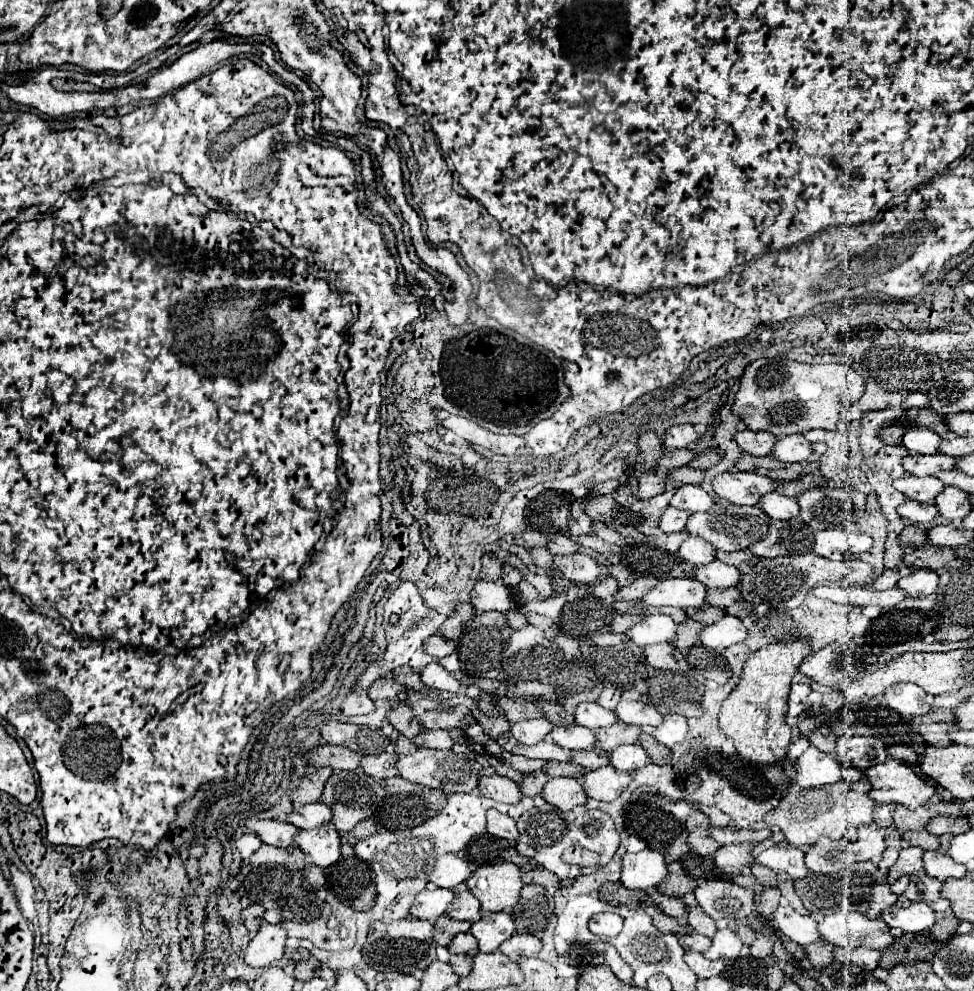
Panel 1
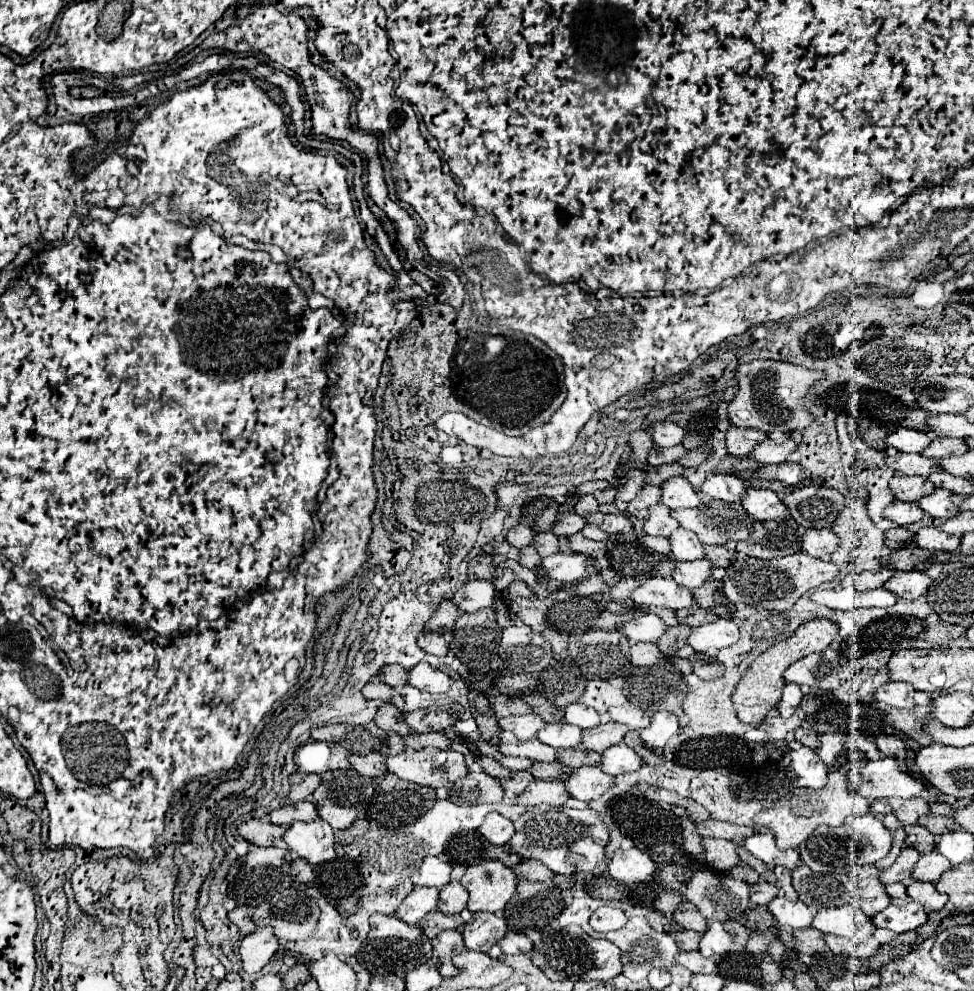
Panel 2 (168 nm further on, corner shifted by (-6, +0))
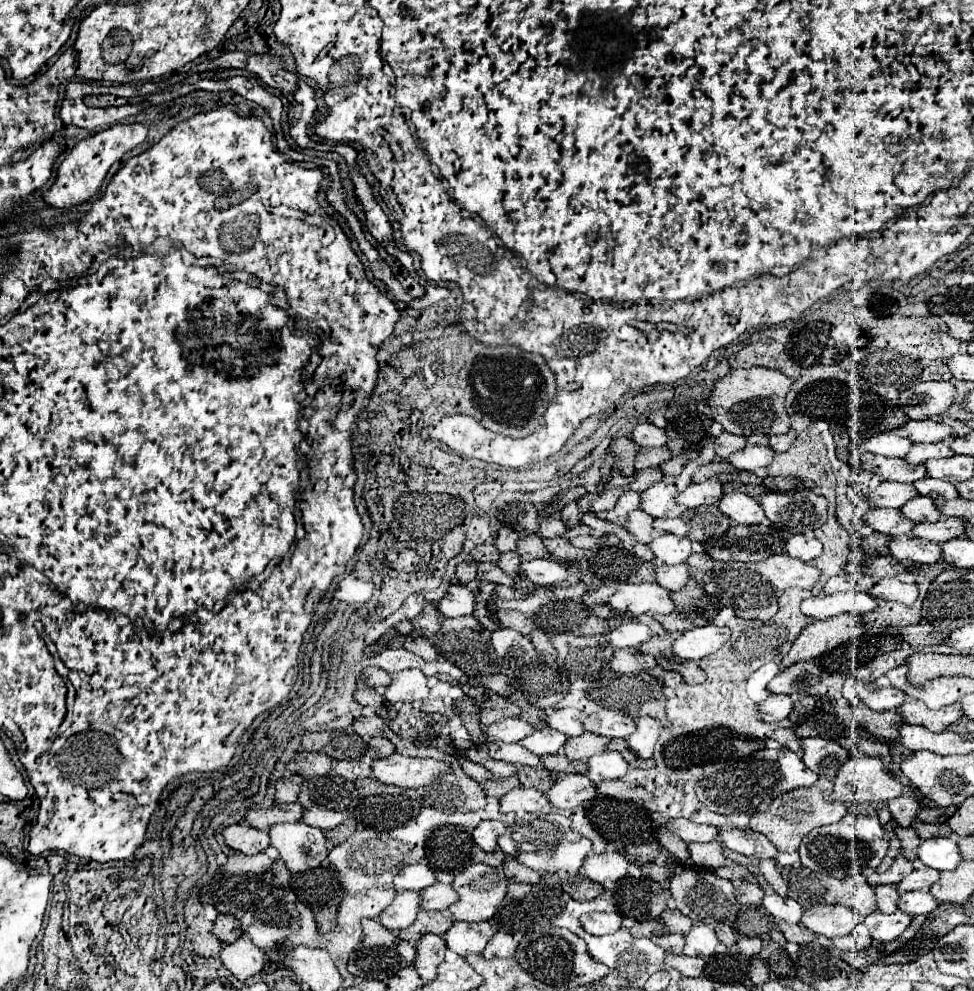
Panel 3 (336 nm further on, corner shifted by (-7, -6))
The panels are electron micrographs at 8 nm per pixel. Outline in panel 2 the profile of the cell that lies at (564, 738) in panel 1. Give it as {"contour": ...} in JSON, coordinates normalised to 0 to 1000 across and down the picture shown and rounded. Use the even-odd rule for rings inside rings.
{"contour":[[[567,730],[561,732],[552,740],[552,746],[569,756],[581,756],[581,754],[598,754],[598,736],[583,730]]]}

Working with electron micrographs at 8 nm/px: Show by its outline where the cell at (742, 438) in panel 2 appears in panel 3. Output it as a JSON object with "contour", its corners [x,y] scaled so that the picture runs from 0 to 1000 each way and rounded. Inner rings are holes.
{"contour":[[[742,435],[738,441],[734,441],[734,457],[740,461],[740,463],[746,463],[746,459],[751,459],[753,455],[759,455],[765,451],[765,441],[759,441],[759,439],[751,439],[746,435]]]}

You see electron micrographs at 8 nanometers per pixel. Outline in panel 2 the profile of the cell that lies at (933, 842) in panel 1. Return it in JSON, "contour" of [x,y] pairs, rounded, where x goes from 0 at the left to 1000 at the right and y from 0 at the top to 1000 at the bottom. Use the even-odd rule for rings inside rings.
{"contour":[[[930,832],[928,837],[930,837],[930,843],[932,843],[932,853],[934,855],[938,855],[945,861],[959,859],[961,845],[953,837],[949,837],[945,832]]]}

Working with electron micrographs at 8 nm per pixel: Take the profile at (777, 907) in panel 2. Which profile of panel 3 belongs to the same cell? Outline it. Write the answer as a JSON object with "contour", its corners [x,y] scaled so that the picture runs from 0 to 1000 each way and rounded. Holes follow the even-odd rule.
{"contour":[[[787,901],[781,909],[781,913],[785,915],[785,919],[798,927],[804,927],[808,931],[820,931],[822,929],[822,923],[824,923],[824,915],[814,909],[814,907],[806,907],[806,905],[800,905],[798,901]]]}

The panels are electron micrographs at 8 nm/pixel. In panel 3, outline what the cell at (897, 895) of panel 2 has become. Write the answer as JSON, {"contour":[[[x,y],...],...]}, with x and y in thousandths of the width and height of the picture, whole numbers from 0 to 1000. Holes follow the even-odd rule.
{"contour":[[[900,893],[898,903],[900,903],[900,917],[905,921],[917,921],[921,917],[919,911],[923,907],[923,901],[919,893]]]}

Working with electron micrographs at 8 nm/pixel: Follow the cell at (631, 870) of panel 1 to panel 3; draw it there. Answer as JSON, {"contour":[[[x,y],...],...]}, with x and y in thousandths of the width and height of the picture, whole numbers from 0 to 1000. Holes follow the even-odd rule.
{"contour":[[[633,859],[627,861],[607,861],[599,869],[599,881],[603,887],[611,891],[619,889],[633,889],[644,883],[644,867]]]}

